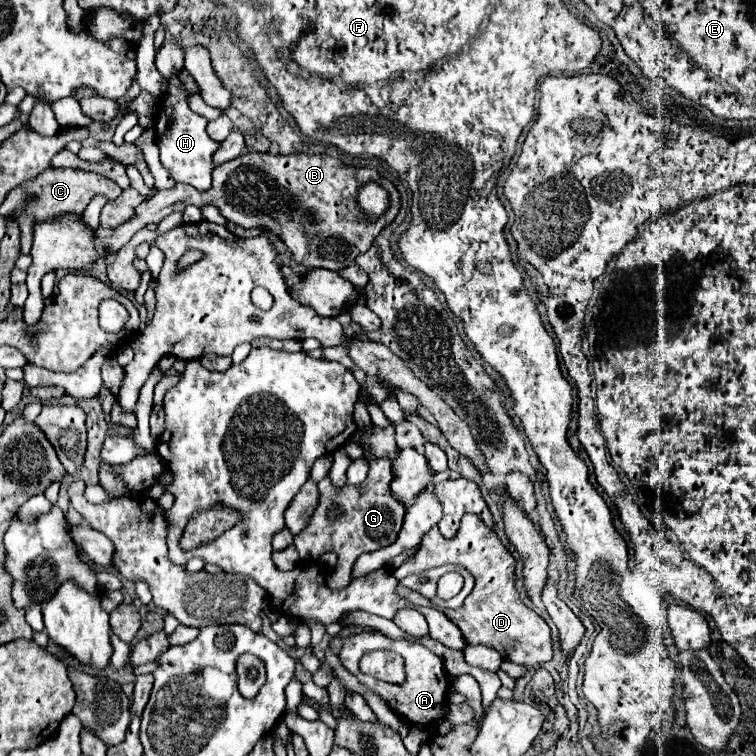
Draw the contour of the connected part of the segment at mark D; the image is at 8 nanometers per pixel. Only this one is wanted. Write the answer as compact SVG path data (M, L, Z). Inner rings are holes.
M465 514L455 538L451 538L451 540L445 540L439 534L437 525L431 528L423 536L419 552L413 558L409 558L401 568L393 570L393 576L397 580L401 580L407 574L417 574L417 572L423 572L423 570L429 570L435 566L443 566L443 564L467 566L467 570L475 576L475 588L465 598L465 606L456 610L439 608L431 604L430 600L421 596L419 592L401 586L397 587L397 594L407 598L414 605L425 607L430 605L445 612L449 616L449 620L453 624L457 624L457 628L463 632L467 644L493 646L505 660L523 664L527 668L535 668L553 658L551 628L539 614L535 614L531 608L527 608L521 602L519 592L515 588L515 564L517 564L515 558L507 552L507 548L501 544L497 534L493 530L485 528L485 524L481 524L481 520L477 520L477 516Z

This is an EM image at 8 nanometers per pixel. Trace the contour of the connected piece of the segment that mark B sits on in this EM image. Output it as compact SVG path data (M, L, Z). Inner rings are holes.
M247 152L217 166L213 172L213 186L205 192L199 192L187 184L175 184L169 190L159 190L153 198L145 200L137 208L137 214L129 222L115 228L111 236L103 238L103 244L109 248L109 254L115 254L137 230L145 228L149 222L159 224L165 216L183 212L189 204L197 208L215 204L227 220L243 228L263 226L265 230L275 232L289 246L293 258L309 270L327 268L339 272L351 266L361 252L369 250L377 234L395 220L401 202L399 196L395 196L393 184L379 176L375 168L359 170L345 166L341 160L331 158L329 154L299 152L289 156L273 156L267 152ZM365 180L381 182L391 194L391 208L377 222L367 222L357 204L353 204L357 184L363 184Z

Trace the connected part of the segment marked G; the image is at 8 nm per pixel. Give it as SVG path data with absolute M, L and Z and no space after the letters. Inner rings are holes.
M369 448L364 449L364 457L371 462L371 472L365 482L357 486L345 486L339 492L331 486L329 478L323 478L318 482L321 502L317 506L317 512L313 514L313 520L309 522L305 532L301 532L301 536L295 536L295 546L303 562L315 562L325 552L335 552L339 556L335 568L325 580L331 590L341 590L351 582L349 574L357 556L361 556L363 552L375 552L379 548L393 544L405 518L405 504L391 492L391 480L393 480L391 460L373 456ZM333 502L343 506L343 516L341 520L335 520L335 522L327 520L327 510L331 508Z

